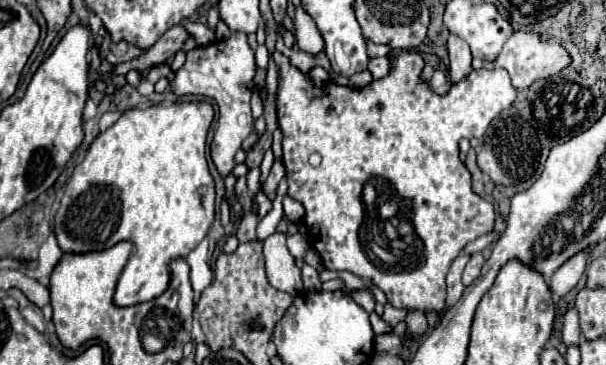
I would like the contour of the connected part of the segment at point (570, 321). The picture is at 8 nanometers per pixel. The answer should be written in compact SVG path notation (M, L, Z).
M570 309L566 315L564 315L564 329L562 329L562 339L564 339L564 345L566 347L572 347L572 345L578 345L580 343L580 327L578 327L578 313L576 309Z

